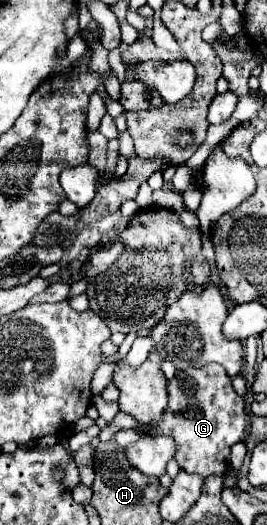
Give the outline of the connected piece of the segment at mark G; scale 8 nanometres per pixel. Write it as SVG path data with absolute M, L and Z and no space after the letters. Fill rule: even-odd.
M218 364L202 368L186 368L168 382L170 402L160 422L148 424L150 434L166 434L176 442L176 462L186 472L196 472L202 478L212 474L224 476L230 468L230 446L244 440L250 416L244 398L234 392L230 376Z

